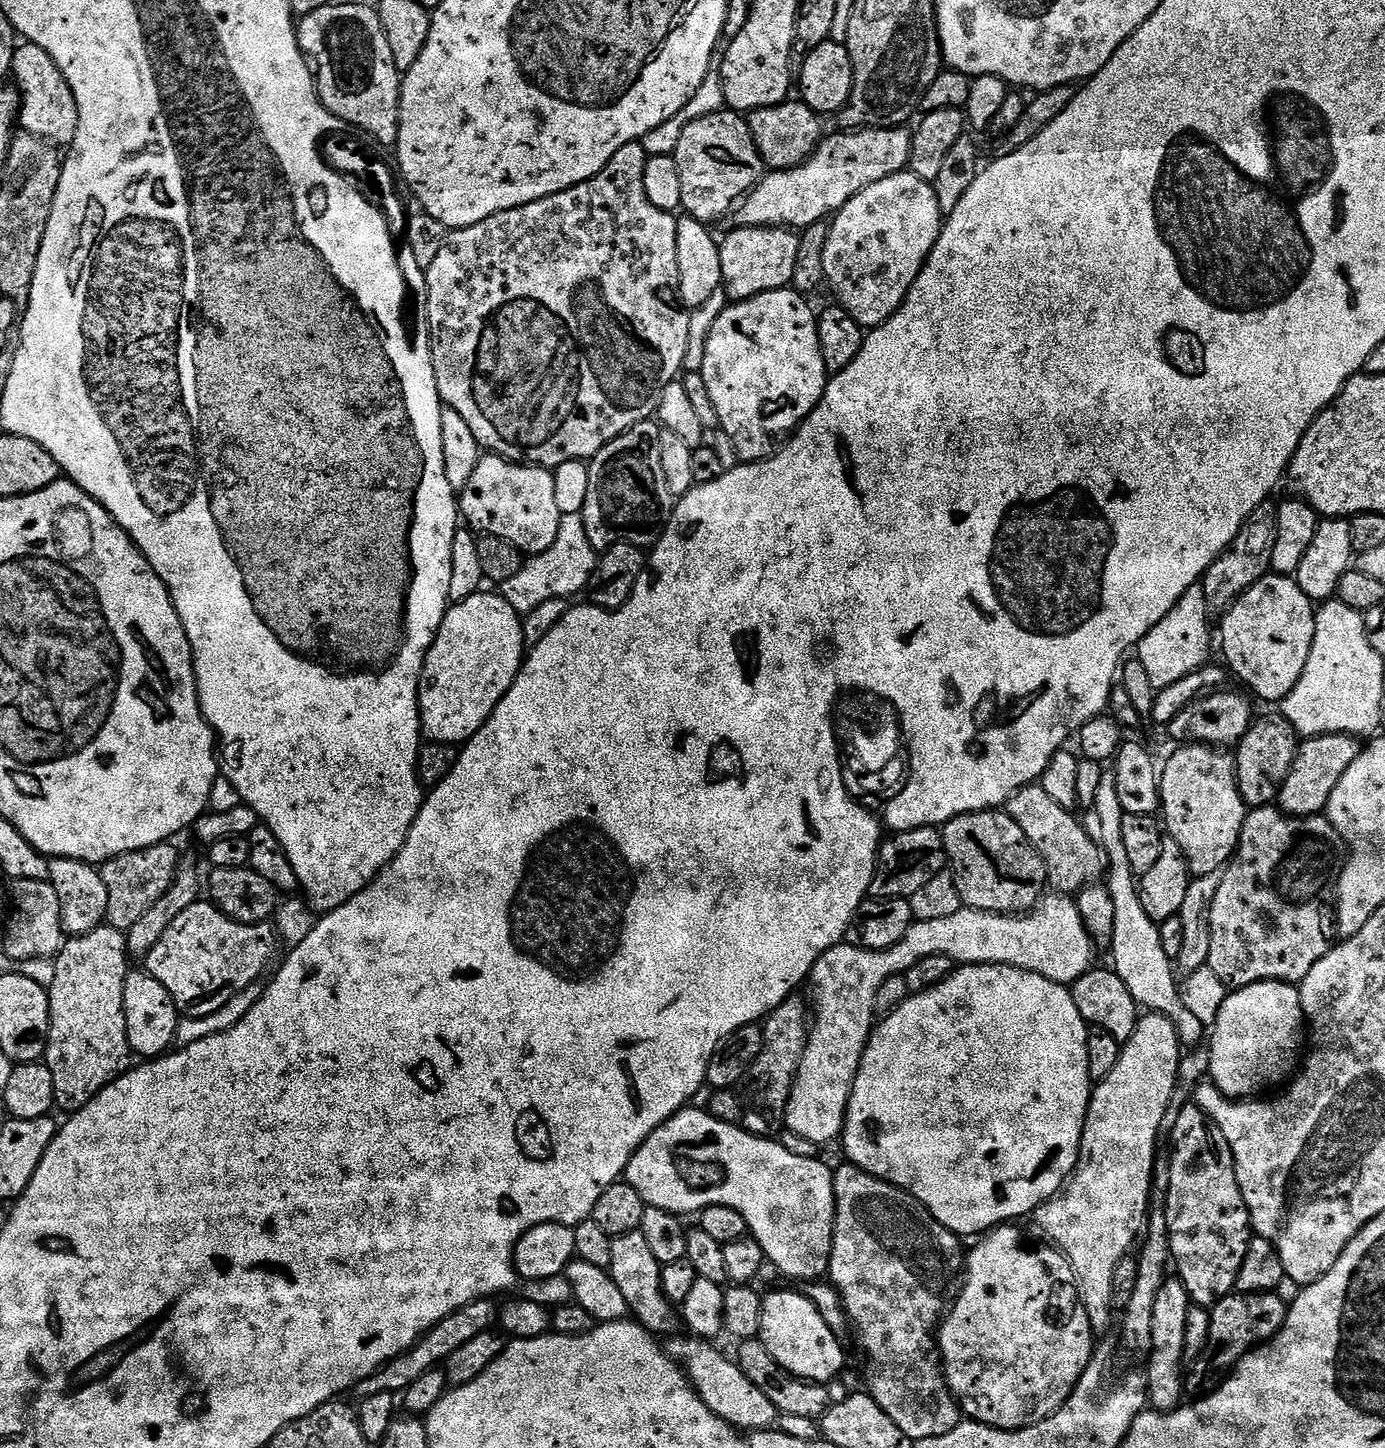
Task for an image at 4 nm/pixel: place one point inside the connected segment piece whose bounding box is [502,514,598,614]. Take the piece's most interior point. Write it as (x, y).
(562, 572)

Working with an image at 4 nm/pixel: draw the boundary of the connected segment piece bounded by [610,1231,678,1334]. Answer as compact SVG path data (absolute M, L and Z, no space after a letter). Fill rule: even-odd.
M640 1231L631 1232L625 1236L615 1237L612 1245L614 1246L614 1262L610 1273L614 1282L618 1284L618 1288L622 1290L628 1311L636 1323L653 1334L675 1333L676 1324L678 1328L678 1312L674 1305L664 1297L660 1277L662 1265L658 1262L658 1258L654 1258L654 1254L650 1254L650 1246L646 1246L646 1238Z

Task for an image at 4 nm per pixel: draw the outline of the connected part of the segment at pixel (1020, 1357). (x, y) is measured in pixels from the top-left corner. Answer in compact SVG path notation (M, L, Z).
M1012 1222L1001 1224L999 1228L994 1228L987 1233L973 1252L971 1249L967 1253L966 1275L963 1277L962 1287L959 1289L959 1292L961 1291L960 1297L958 1297L958 1292L950 1311L945 1315L938 1329L938 1351L944 1370L944 1378L948 1381L948 1389L955 1396L961 1413L969 1421L977 1424L989 1424L992 1428L1002 1428L1005 1432L1015 1432L1017 1428L1029 1428L1030 1425L1053 1416L1076 1389L1076 1383L1082 1378L1086 1366L1092 1361L1094 1351L1092 1323L1088 1317L1088 1311L1084 1308L1084 1303L1080 1301L1080 1286L1076 1282L1072 1264L1064 1257L1064 1253L1055 1246L1035 1248L1034 1245L1028 1244L1023 1230L1016 1227L1020 1226Z

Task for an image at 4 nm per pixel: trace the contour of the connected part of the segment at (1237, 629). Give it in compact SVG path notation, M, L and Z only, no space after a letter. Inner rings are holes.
M1263 576L1223 613L1224 621L1218 624L1218 640L1224 643L1223 663L1230 672L1232 667L1233 674L1257 701L1284 701L1290 690L1298 686L1302 670L1306 670L1310 646L1314 646L1316 614L1314 601L1300 589L1293 577Z

